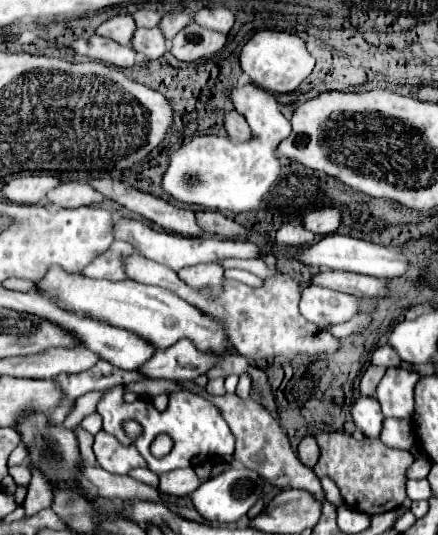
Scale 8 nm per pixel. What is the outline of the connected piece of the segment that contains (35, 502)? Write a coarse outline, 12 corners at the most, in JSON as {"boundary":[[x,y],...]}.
{"boundary":[[33,470],[27,498],[25,518],[49,508],[53,500],[49,482]]}

